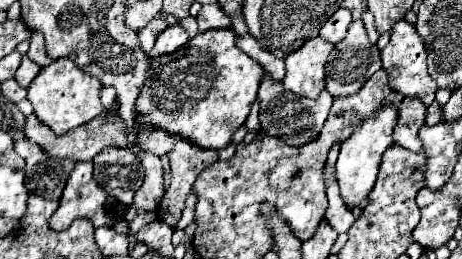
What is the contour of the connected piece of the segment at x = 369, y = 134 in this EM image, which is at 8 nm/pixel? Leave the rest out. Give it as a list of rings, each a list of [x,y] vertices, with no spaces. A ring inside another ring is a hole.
[[[393,104],[381,106],[381,108],[377,108],[377,112],[373,116],[363,120],[353,130],[353,134],[341,144],[341,152],[339,152],[339,160],[337,160],[335,168],[337,168],[341,196],[349,208],[357,206],[373,190],[373,184],[375,184],[377,172],[379,172],[379,164],[381,164],[381,156],[393,144],[393,128],[397,124],[397,116],[399,114],[397,114],[397,108],[393,108]]]

